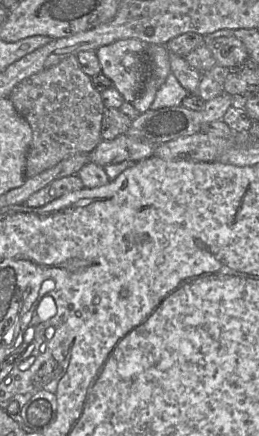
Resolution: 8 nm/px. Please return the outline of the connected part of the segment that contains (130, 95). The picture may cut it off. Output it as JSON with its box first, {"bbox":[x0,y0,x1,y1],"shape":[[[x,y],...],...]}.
{"bbox":[96,38,149,102],"shape":[[[135,38],[121,39],[96,50],[101,72],[107,76],[125,101],[133,102],[142,92],[149,74],[148,44]]]}

